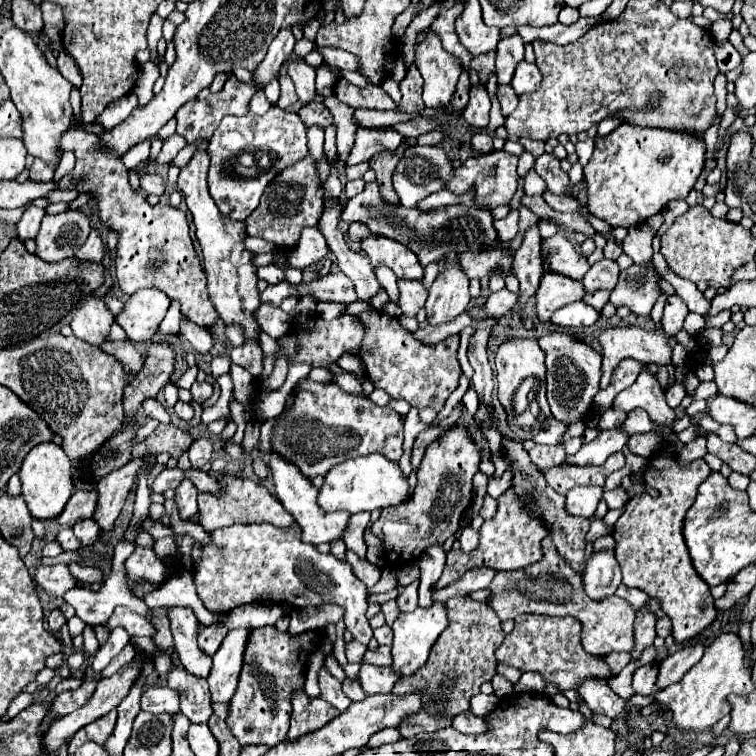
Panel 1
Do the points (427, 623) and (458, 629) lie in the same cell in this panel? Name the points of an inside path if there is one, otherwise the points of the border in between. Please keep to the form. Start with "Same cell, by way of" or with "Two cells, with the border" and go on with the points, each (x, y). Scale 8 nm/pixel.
Two cells, with the border (400, 677), (413, 675), (420, 667), (426, 664), (436, 639), (449, 625), (445, 602)

